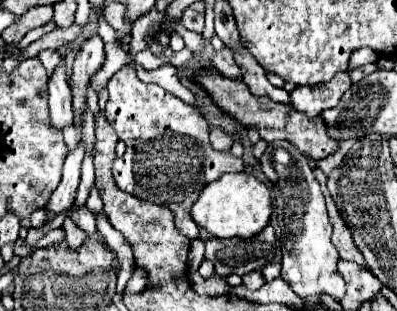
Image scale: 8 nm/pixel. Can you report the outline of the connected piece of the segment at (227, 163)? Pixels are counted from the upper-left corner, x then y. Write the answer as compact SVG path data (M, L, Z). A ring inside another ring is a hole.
M122 67L106 85L110 99L106 103L106 117L112 123L120 141L126 143L126 153L114 161L112 177L120 191L126 191L142 201L168 207L174 215L178 233L188 239L198 237L190 209L204 185L216 181L224 173L244 171L242 159L212 149L208 139L208 125L202 115L188 103L158 85L146 85L136 77L134 67Z

